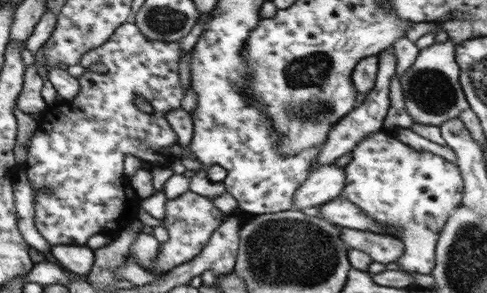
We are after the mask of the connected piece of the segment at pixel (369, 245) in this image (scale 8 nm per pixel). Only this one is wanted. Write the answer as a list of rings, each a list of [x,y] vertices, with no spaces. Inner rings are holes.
[[[340,227],[340,237],[350,248],[363,251],[373,261],[383,264],[397,260],[404,251],[404,242],[391,234],[375,234],[368,230]]]

